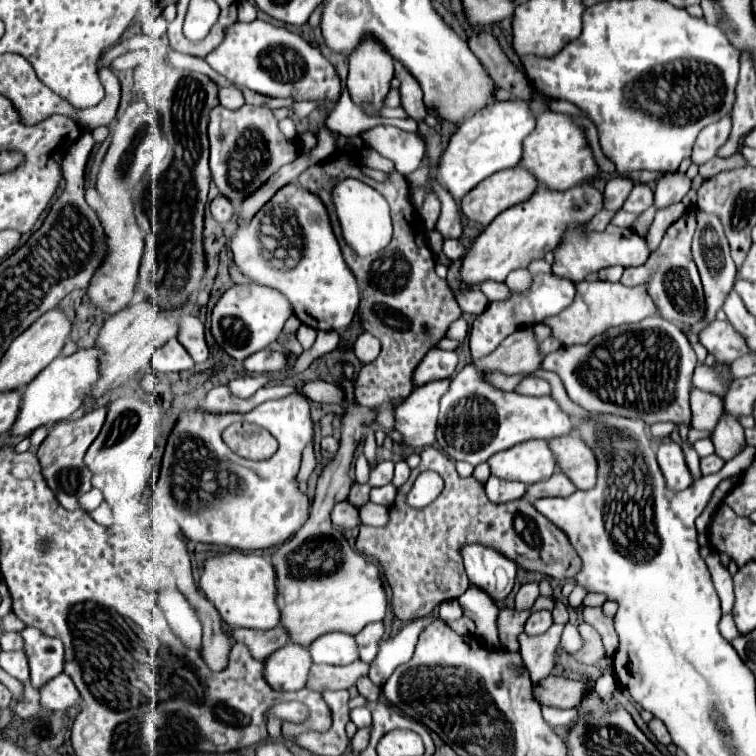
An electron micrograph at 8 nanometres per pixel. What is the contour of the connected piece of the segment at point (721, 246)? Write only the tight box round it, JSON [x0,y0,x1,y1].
[692,208,736,322]

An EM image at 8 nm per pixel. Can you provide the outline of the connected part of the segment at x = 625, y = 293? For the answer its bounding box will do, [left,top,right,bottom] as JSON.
[546,282,656,344]

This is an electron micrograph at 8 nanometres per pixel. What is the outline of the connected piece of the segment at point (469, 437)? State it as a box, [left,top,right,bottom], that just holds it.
[438,364,576,466]

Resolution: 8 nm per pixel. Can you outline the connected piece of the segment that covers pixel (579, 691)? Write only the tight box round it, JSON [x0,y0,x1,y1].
[534,676,590,708]

